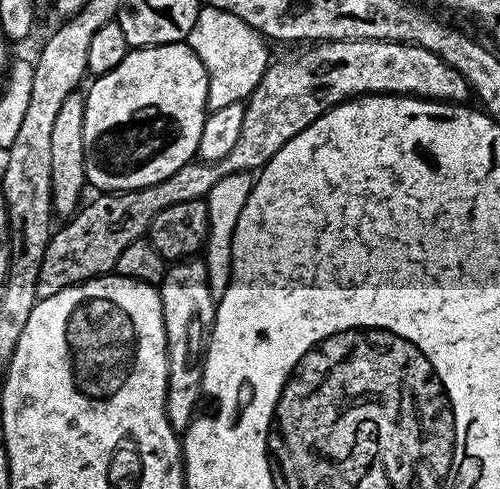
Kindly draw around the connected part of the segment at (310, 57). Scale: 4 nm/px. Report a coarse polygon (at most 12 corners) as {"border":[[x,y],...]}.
{"border":[[391,40],[269,63],[224,158],[98,194],[51,235],[39,297],[113,273],[176,202],[257,173],[345,100],[466,104],[460,70]]}

